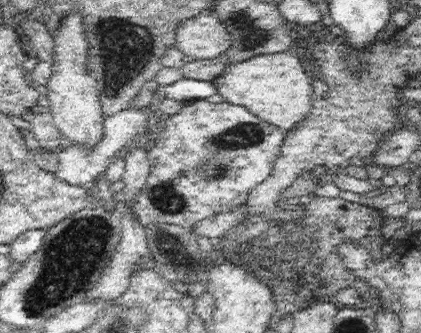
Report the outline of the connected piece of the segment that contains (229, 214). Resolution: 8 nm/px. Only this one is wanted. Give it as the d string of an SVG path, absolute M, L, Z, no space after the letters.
M246 203L232 210L217 214L216 216L205 218L194 225L193 233L197 237L206 237L210 239L222 237L248 216L246 212Z

